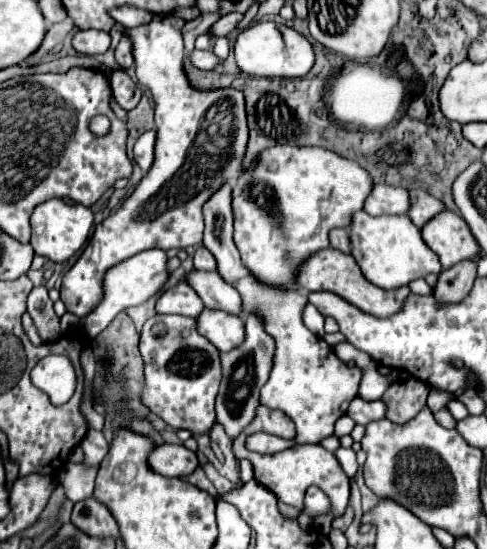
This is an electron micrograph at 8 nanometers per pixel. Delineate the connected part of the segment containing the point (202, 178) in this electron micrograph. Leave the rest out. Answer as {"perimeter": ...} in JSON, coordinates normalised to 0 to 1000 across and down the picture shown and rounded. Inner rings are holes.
{"perimeter":[[[314,29],[314,36],[285,51],[257,51],[257,58],[273,69],[273,102],[277,102],[277,131],[281,146],[294,149],[318,182],[318,226],[322,226],[322,259],[318,259],[318,295],[310,310],[281,335],[277,350],[253,368],[248,383],[220,393],[191,423],[183,448],[170,455],[154,485],[129,503],[125,517],[125,546],[133,550],[138,568],[154,576],[179,576],[207,554],[216,528],[211,510],[216,495],[236,481],[302,455],[302,452],[384,452],[413,441],[417,430],[417,372],[462,335],[487,328],[499,313],[499,288],[511,259],[511,230],[503,204],[503,175],[487,160],[441,160],[441,164],[409,164],[388,153],[384,131],[376,124],[380,87],[372,47],[380,36],[368,29]]]}

